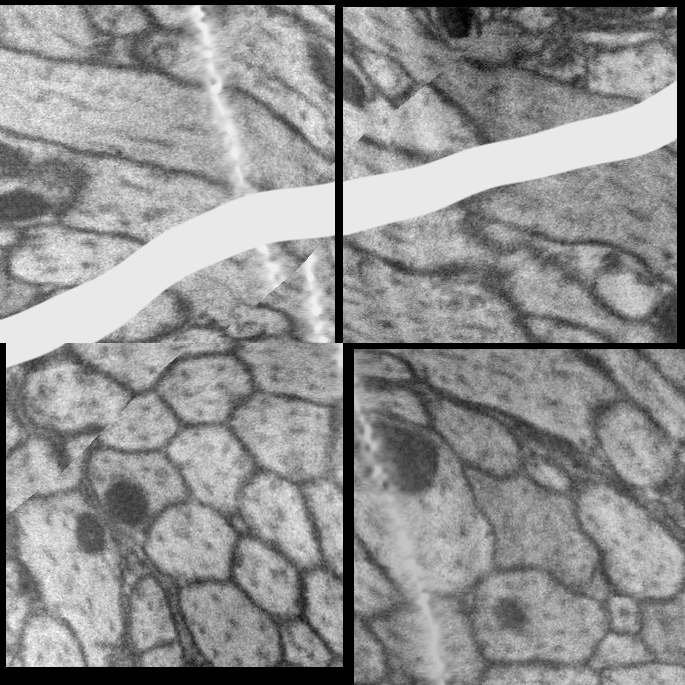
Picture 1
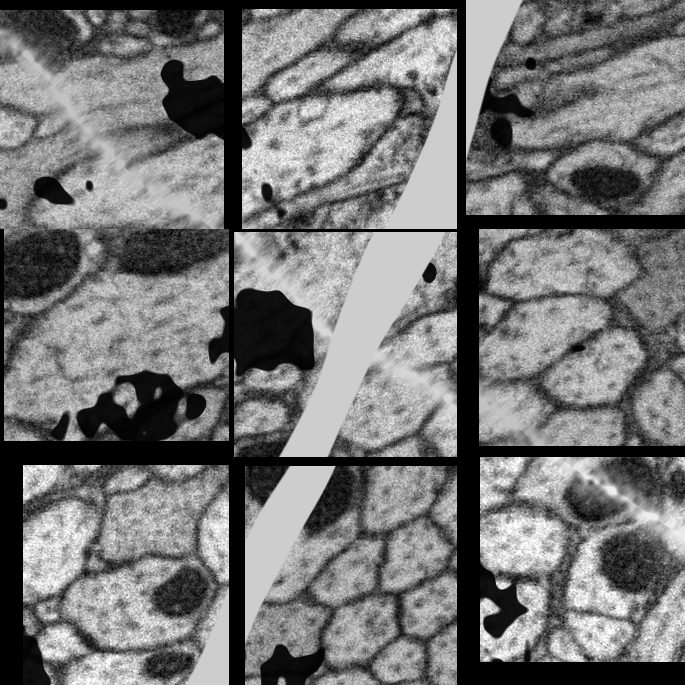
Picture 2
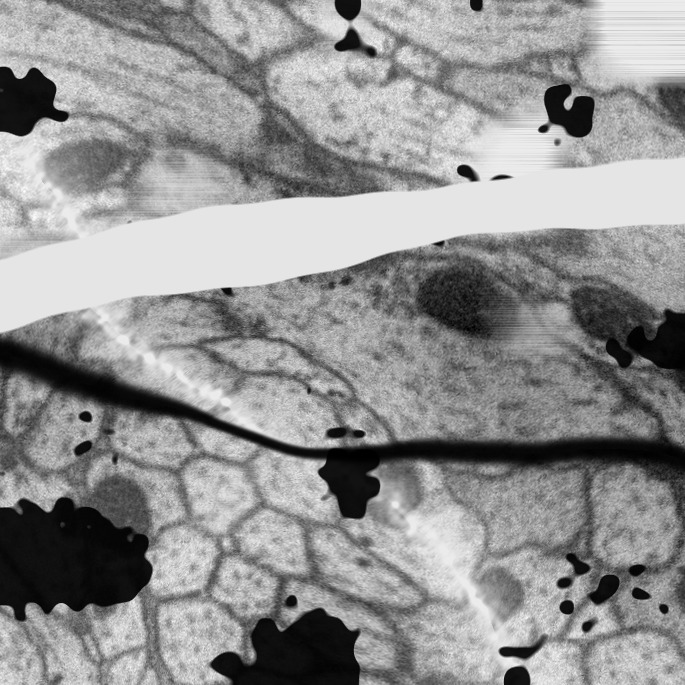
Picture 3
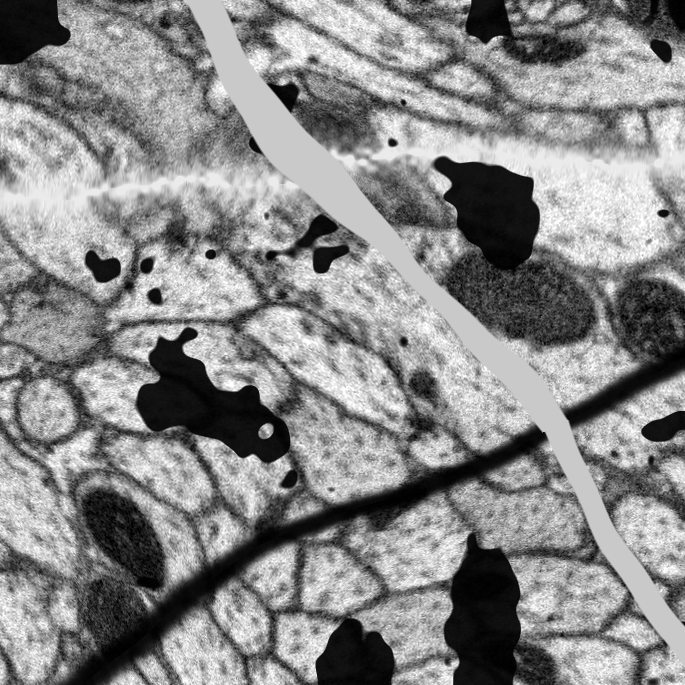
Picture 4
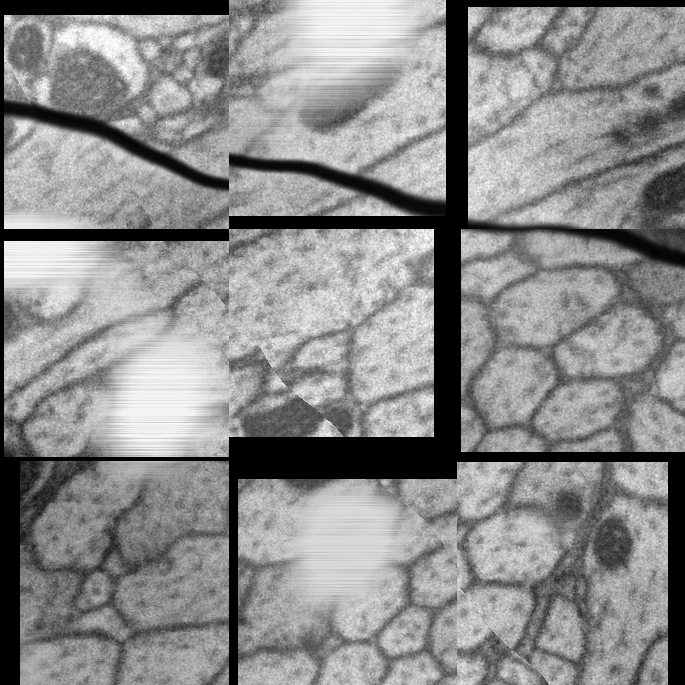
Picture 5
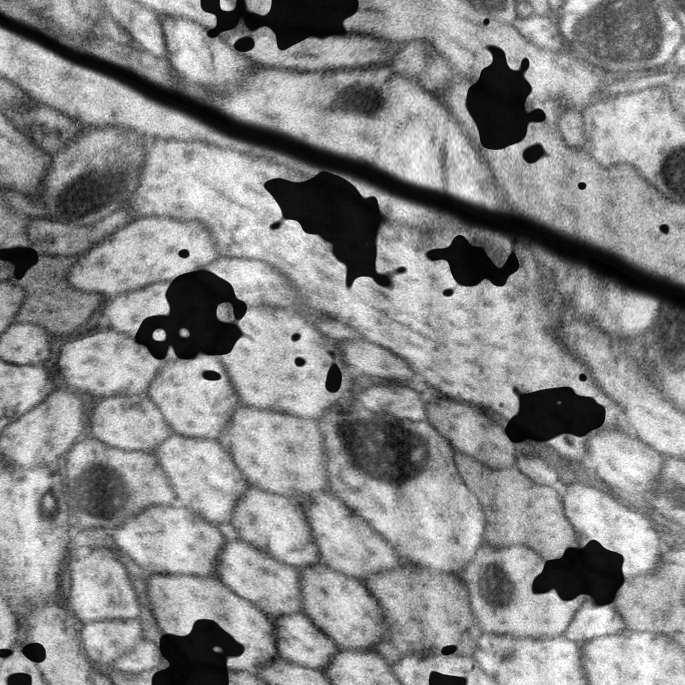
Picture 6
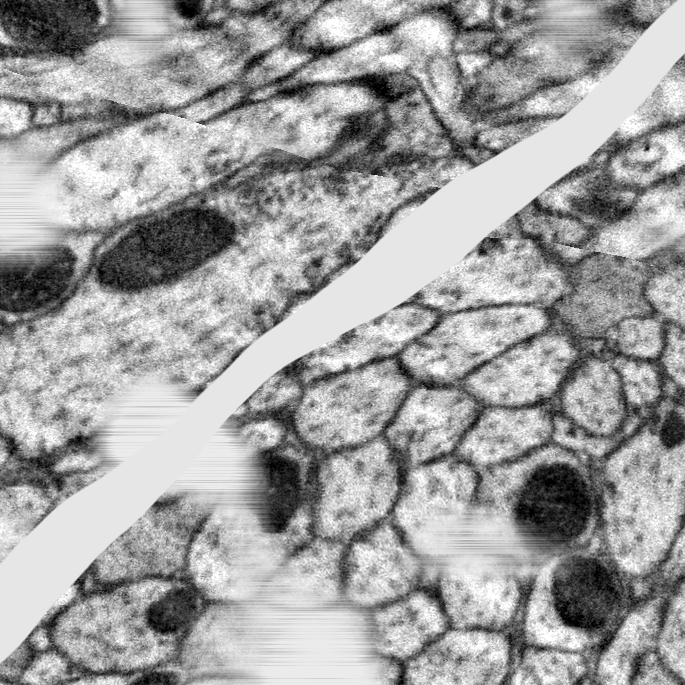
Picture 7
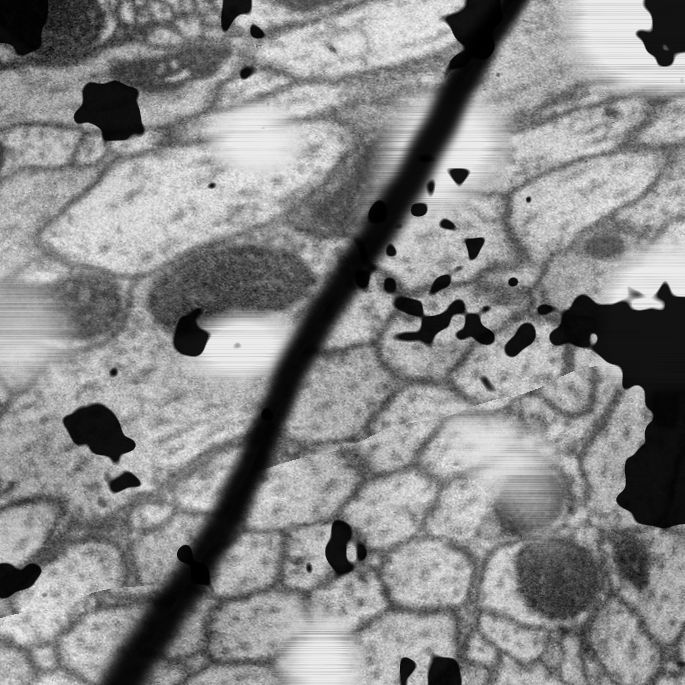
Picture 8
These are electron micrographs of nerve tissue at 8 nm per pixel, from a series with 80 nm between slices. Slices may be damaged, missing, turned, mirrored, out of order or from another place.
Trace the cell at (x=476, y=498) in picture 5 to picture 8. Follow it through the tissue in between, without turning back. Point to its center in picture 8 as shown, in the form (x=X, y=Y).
(x=387, y=510)

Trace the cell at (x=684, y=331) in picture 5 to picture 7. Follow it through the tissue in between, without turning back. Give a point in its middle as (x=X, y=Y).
(x=639, y=337)

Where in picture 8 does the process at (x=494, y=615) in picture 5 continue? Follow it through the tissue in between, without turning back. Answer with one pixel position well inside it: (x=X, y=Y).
(x=402, y=651)

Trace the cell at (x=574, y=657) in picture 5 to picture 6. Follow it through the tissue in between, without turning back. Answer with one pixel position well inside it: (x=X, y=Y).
(x=102, y=587)

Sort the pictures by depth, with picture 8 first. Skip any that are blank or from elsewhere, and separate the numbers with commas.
8, 4, 7, 2, 3, 6, 1, 5

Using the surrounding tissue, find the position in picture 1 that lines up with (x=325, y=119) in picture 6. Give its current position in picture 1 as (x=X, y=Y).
(x=323, y=86)

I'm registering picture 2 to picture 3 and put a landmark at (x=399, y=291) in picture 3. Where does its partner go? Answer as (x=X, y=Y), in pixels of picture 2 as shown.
(x=274, y=251)

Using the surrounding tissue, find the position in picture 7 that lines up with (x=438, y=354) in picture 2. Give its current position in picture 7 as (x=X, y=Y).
(x=399, y=342)

